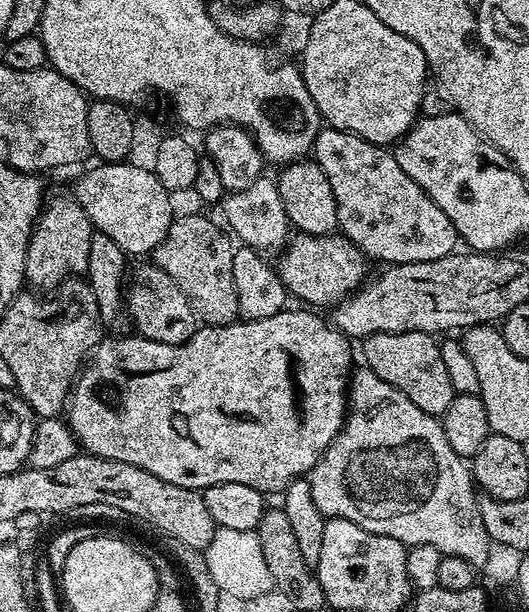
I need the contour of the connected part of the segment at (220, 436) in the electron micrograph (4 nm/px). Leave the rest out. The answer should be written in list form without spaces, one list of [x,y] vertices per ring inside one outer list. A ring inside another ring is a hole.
[[[286,308],[267,320],[238,320],[226,326],[206,326],[198,328],[189,340],[181,344],[152,342],[145,337],[121,338],[125,336],[105,336],[88,357],[81,368],[67,403],[67,423],[77,439],[82,451],[97,458],[119,460],[135,464],[159,480],[167,480],[188,490],[203,492],[215,484],[247,484],[260,494],[280,495],[297,478],[304,478],[315,463],[324,456],[325,449],[335,440],[335,436],[345,424],[347,413],[347,391],[351,385],[351,371],[354,369],[353,350],[350,339],[346,338],[332,321],[320,318],[320,313],[309,308],[292,310]]]

